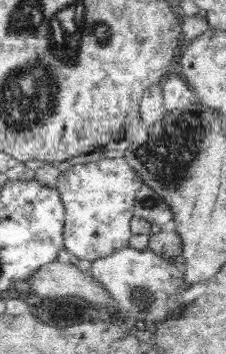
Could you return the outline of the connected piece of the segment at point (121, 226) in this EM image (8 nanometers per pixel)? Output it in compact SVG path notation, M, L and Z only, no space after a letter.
M95 157L92 162L76 164L61 172L55 188L64 206L63 247L69 255L92 261L110 255L120 247L130 246L133 236L131 219L135 201L144 180L123 157Z

